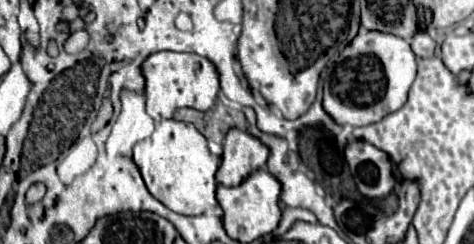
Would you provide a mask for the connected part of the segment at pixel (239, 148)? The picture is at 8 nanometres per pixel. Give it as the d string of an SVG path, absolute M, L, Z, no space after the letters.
M230 129L224 139L222 163L216 171L216 181L226 187L236 187L252 171L266 165L268 147L262 145L254 135L240 129Z

